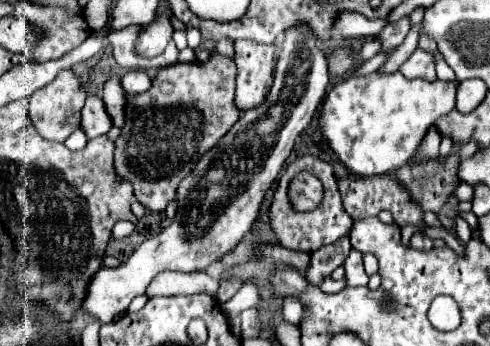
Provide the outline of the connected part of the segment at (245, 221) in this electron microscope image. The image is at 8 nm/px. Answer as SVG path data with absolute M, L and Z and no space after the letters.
M306 27L286 31L274 85L266 103L244 111L232 129L208 149L192 173L178 187L176 221L162 233L144 241L126 263L110 269L102 267L88 283L88 295L80 307L102 323L112 323L126 313L130 301L146 293L146 287L160 271L204 271L224 253L234 249L258 219L260 205L294 149L296 137L308 127L328 89L328 63L322 41L314 39Z

